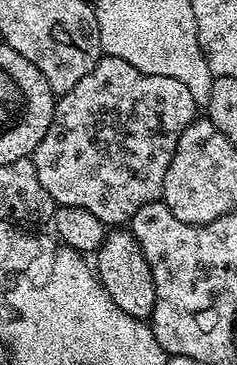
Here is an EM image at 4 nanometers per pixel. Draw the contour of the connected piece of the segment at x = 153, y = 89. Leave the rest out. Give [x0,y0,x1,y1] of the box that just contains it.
[32,54,200,226]

